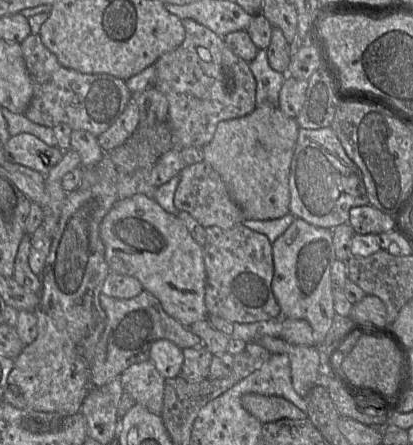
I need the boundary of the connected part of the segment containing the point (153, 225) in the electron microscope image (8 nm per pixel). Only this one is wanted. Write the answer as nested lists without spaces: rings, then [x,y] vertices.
[[[137,194],[118,202],[104,217],[100,236],[105,246],[105,259],[111,272],[135,277],[143,289],[153,294],[163,310],[183,326],[206,320],[209,316],[205,305],[206,269],[203,247],[191,236],[178,215],[166,212],[151,194]]]

